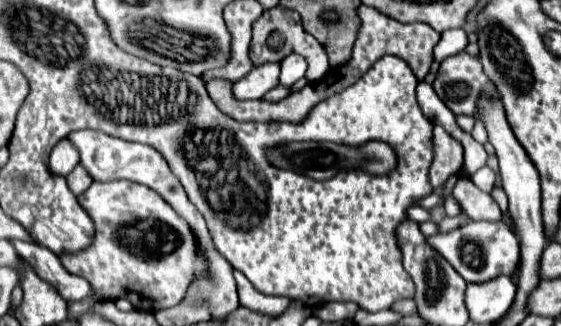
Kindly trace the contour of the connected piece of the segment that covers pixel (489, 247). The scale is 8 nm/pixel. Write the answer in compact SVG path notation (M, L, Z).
M469 221L449 233L427 237L427 243L445 257L465 281L483 283L499 275L511 275L517 265L517 237L505 221Z

